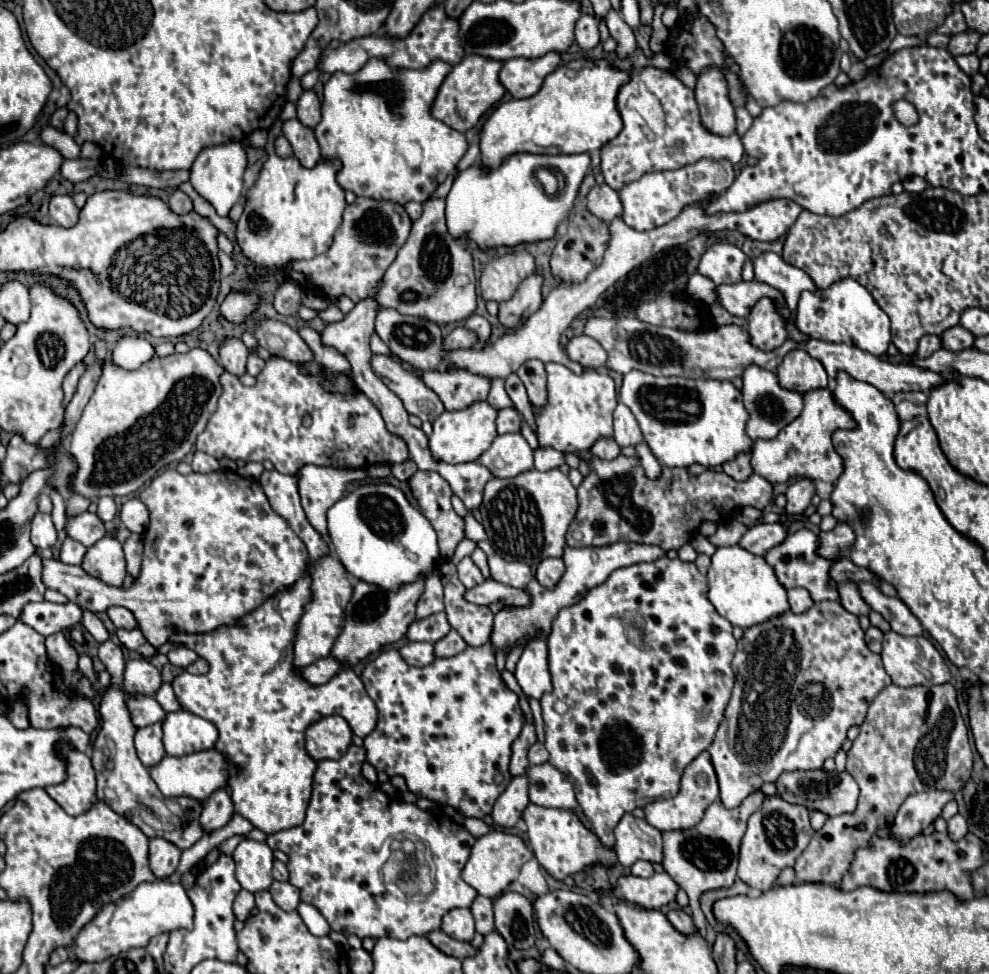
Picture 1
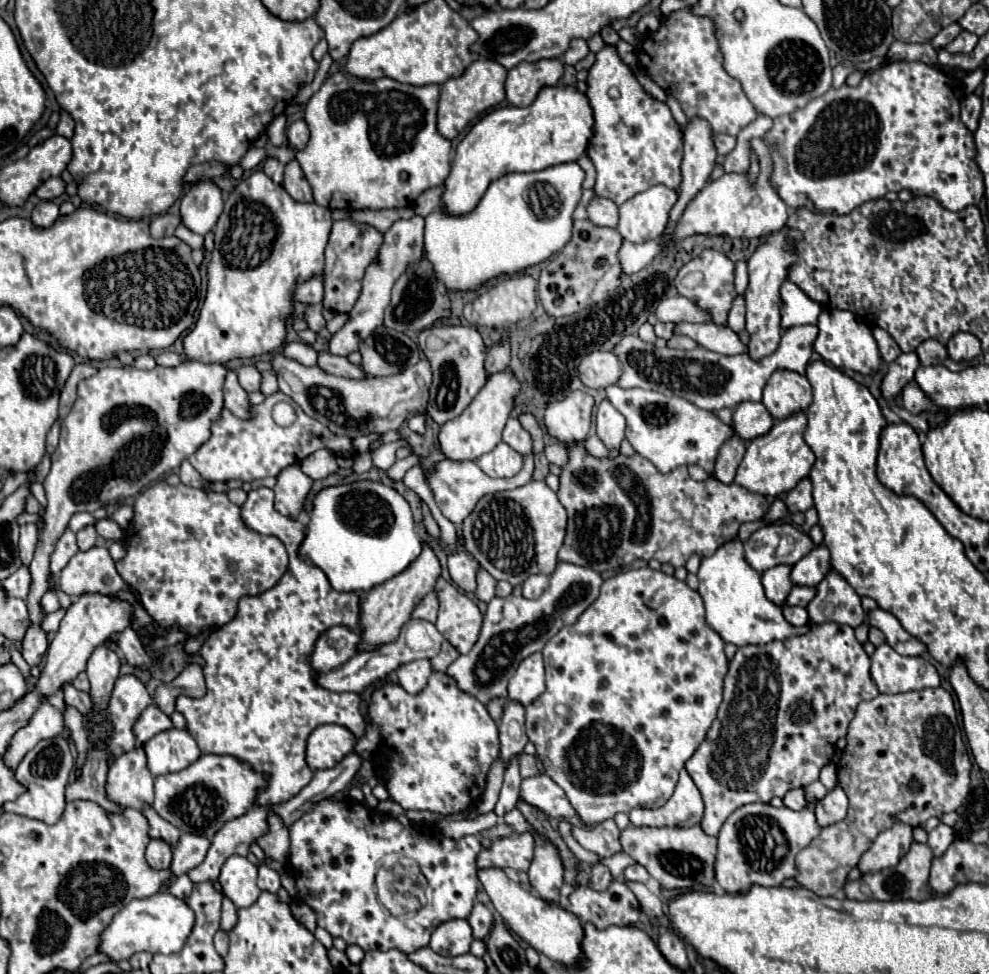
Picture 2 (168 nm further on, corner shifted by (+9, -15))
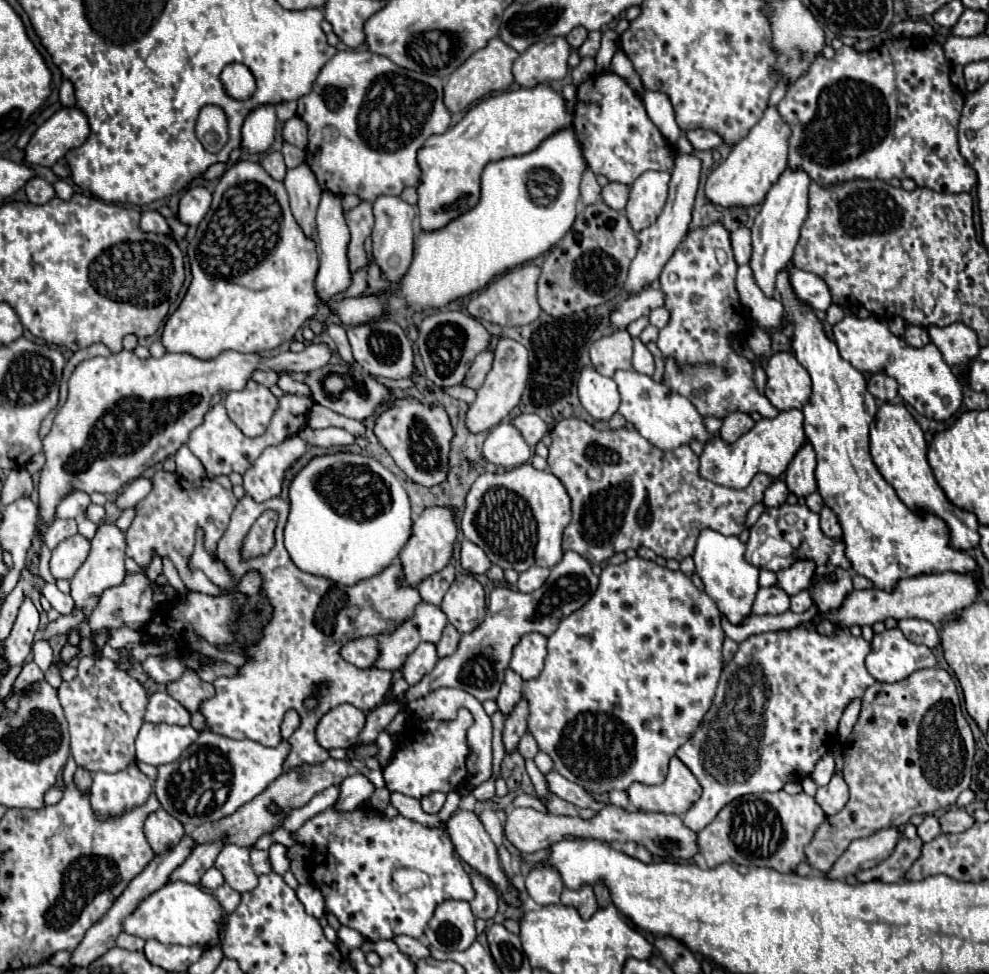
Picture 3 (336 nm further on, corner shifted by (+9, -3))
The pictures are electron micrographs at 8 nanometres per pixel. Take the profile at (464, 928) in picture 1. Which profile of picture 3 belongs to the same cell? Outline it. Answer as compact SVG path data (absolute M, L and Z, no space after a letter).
M446 901L434 911L424 939L438 951L464 951L476 941L474 915L466 901Z

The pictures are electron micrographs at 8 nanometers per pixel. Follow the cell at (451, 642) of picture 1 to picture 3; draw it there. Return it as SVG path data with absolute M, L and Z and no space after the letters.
M446 625L444 633L442 633L442 639L436 643L438 657L446 657L446 655L454 653L456 647L458 647L458 641L460 641L460 633L452 625Z

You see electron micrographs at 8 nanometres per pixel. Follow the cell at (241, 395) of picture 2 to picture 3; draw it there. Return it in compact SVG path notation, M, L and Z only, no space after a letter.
M248 379L242 391L232 391L224 399L224 407L244 435L256 437L266 431L276 409L276 397L270 393L268 387Z

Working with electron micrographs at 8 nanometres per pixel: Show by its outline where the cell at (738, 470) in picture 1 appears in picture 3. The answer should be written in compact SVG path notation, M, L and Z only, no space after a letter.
M730 413L730 415L724 417L722 429L720 429L720 437L726 443L734 443L746 431L750 431L750 427L754 427L754 421L750 419L750 415L746 415L746 413Z

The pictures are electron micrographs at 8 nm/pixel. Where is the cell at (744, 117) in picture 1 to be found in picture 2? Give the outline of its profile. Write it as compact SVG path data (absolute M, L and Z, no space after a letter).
M716 135L714 137L714 147L718 155L728 155L736 147L736 137L730 135Z

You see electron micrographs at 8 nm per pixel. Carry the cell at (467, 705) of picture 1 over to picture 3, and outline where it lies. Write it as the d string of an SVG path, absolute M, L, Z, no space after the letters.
M458 709L458 717L452 721L424 719L416 727L416 737L412 745L396 745L396 753L384 767L384 781L390 791L404 793L414 799L422 799L430 793L456 791L468 777L466 759L470 755L470 745L466 741L468 729L474 725L474 717L468 709Z

